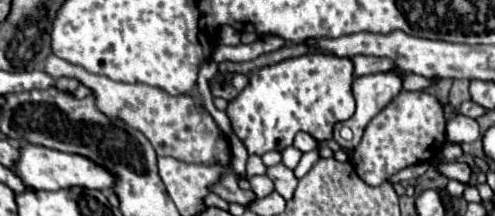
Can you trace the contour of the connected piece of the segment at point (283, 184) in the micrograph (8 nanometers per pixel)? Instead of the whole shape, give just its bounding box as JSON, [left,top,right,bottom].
[266,164,298,200]

